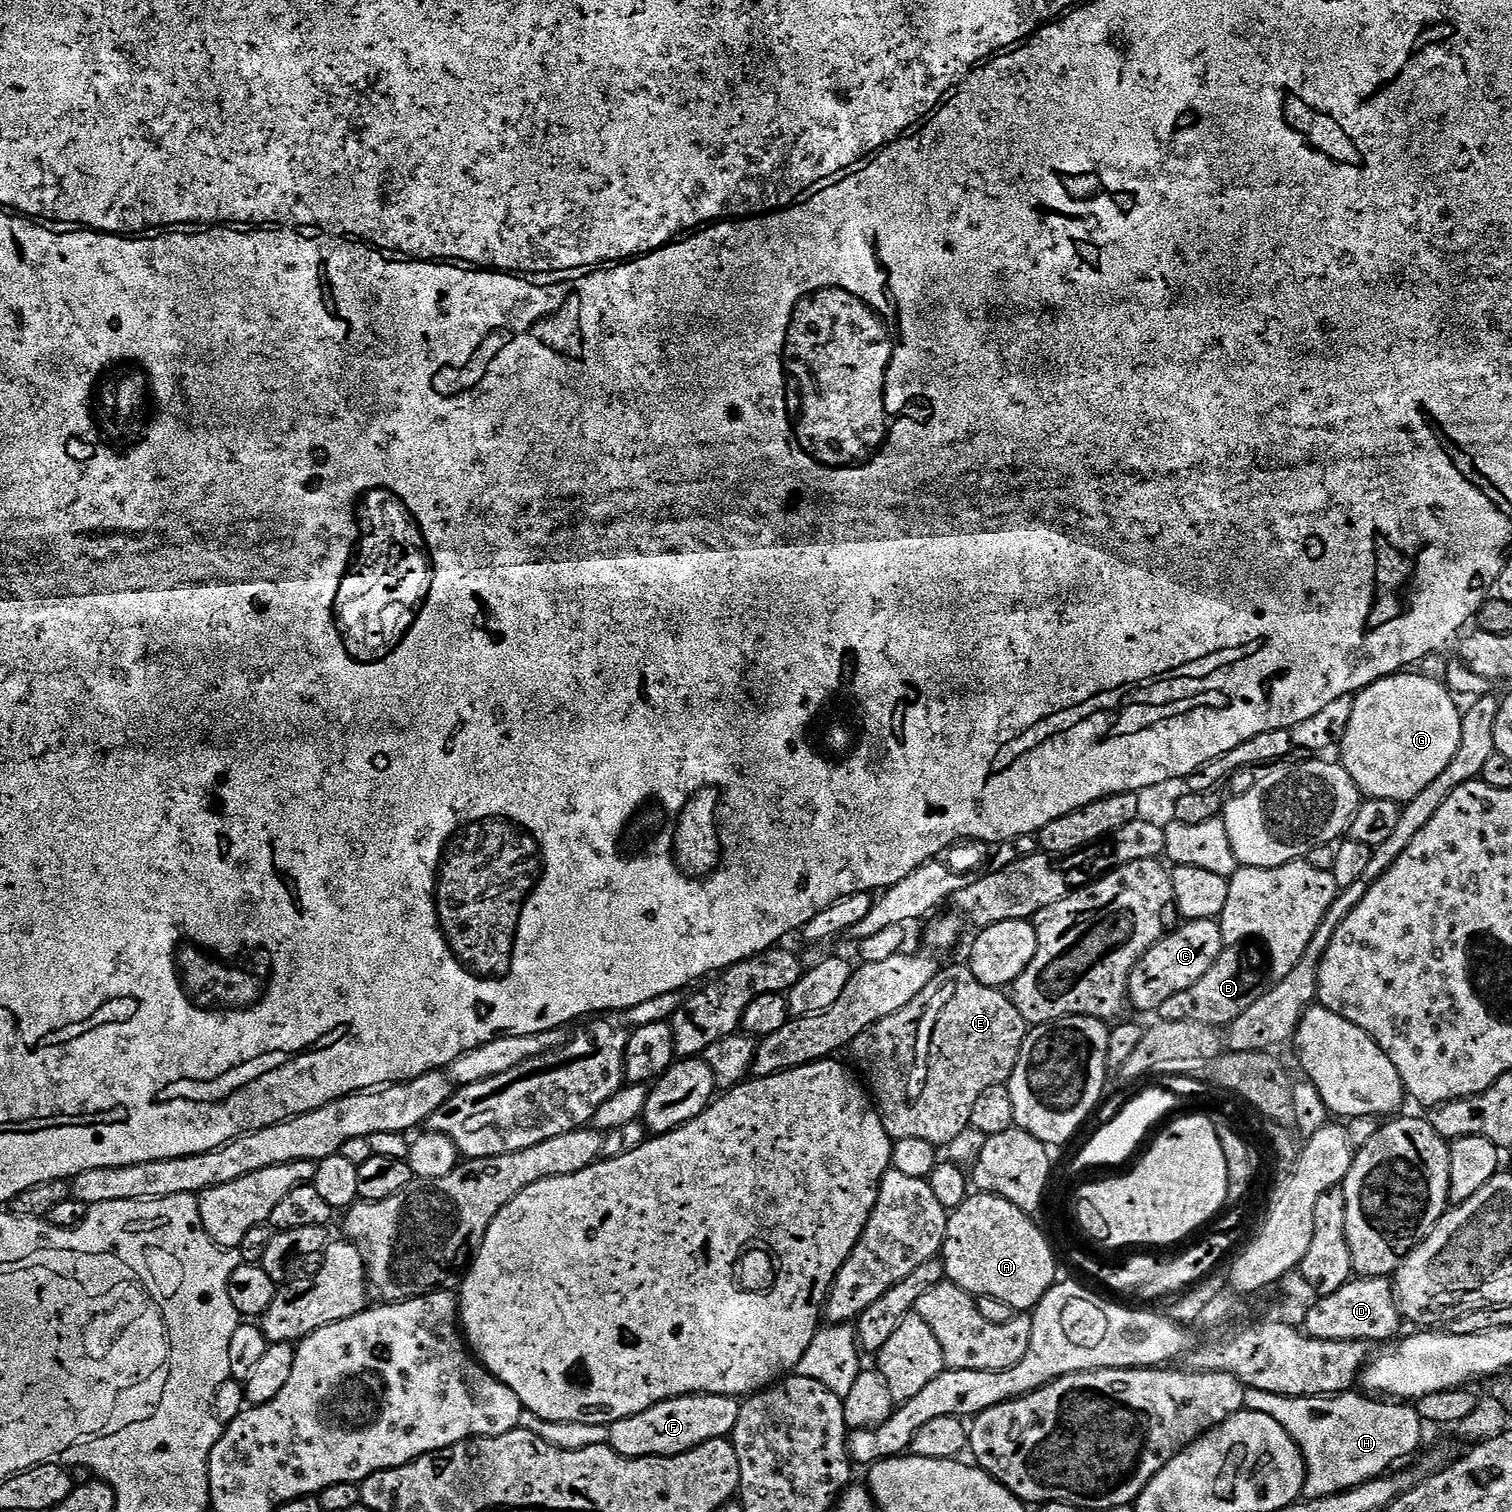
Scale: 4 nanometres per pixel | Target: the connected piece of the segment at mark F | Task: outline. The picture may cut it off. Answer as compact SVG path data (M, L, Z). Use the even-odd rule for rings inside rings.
M675 1396L642 1410L642 1414L607 1425L606 1444L620 1456L630 1458L677 1456L711 1440L731 1437L740 1406L741 1401L735 1396Z

